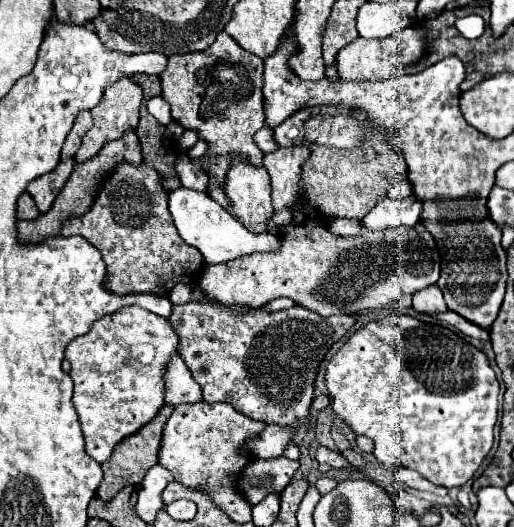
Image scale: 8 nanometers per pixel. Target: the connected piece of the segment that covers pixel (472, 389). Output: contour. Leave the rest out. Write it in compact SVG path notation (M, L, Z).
M402 314L366 322L328 362L326 388L334 414L354 434L372 438L374 456L380 464L406 466L432 484L444 488L466 484L492 448L498 418L498 380L486 354L444 326L424 324Z

